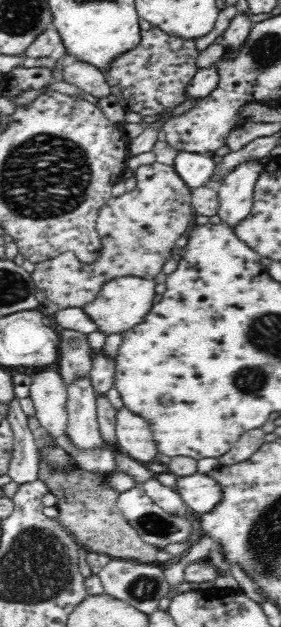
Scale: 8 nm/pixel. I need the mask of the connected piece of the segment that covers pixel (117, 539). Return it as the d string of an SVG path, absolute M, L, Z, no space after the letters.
M41 460L39 480L48 484L51 494L57 497L57 521L76 542L90 552L107 554L111 558L157 564L158 547L147 544L129 524L118 507L119 492L109 487L109 476L94 474L79 468L71 472L57 471Z

